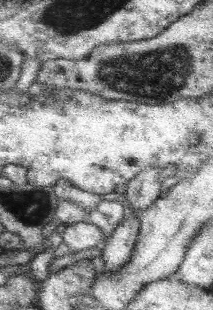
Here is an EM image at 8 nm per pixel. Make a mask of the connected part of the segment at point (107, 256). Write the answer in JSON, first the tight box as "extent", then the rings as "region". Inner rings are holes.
{"extent":[101,208,140,273],"region":[[[127,208],[123,219],[106,238],[101,248],[104,271],[110,271],[110,273],[121,271],[129,263],[139,236],[140,218],[135,210]]]}

